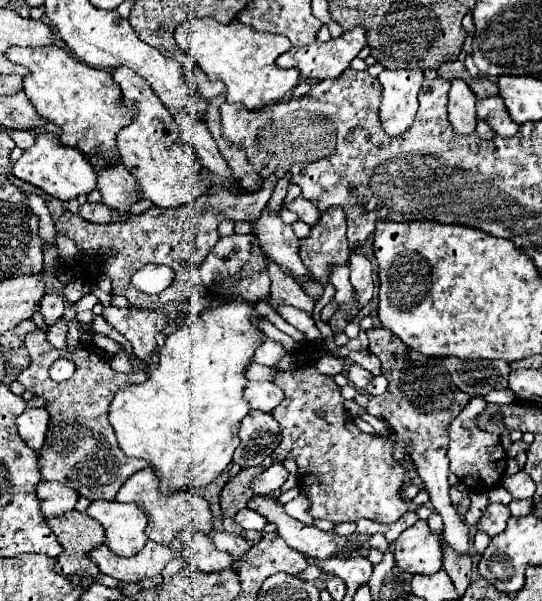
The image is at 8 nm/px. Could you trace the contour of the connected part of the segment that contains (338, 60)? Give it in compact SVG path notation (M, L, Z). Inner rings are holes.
M354 27L326 43L314 41L306 47L292 47L276 59L276 65L286 69L296 67L302 77L322 81L338 77L348 69L350 61L362 51L362 47L366 47L366 31L364 27Z

